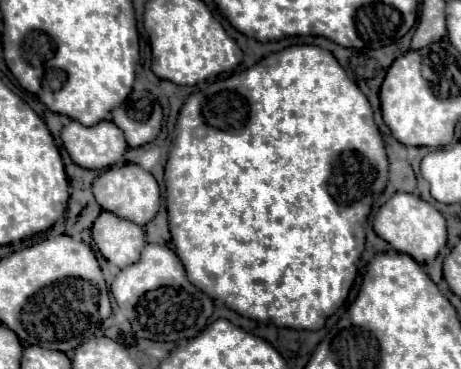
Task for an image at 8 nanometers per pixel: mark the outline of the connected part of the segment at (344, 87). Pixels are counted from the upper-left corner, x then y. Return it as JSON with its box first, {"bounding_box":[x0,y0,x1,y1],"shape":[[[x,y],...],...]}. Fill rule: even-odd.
{"bounding_box":[166,45,388,329],"shape":[[[294,45],[272,53],[254,67],[231,74],[226,79],[210,83],[206,89],[192,93],[184,101],[176,121],[176,139],[166,163],[166,205],[172,233],[172,245],[180,257],[192,285],[208,293],[208,297],[222,301],[226,307],[242,317],[272,323],[290,329],[322,329],[326,319],[346,301],[356,277],[356,263],[364,251],[364,223],[374,199],[384,191],[388,179],[388,157],[384,157],[384,143],[372,119],[372,107],[358,85],[338,65],[336,57],[316,45]]]}

